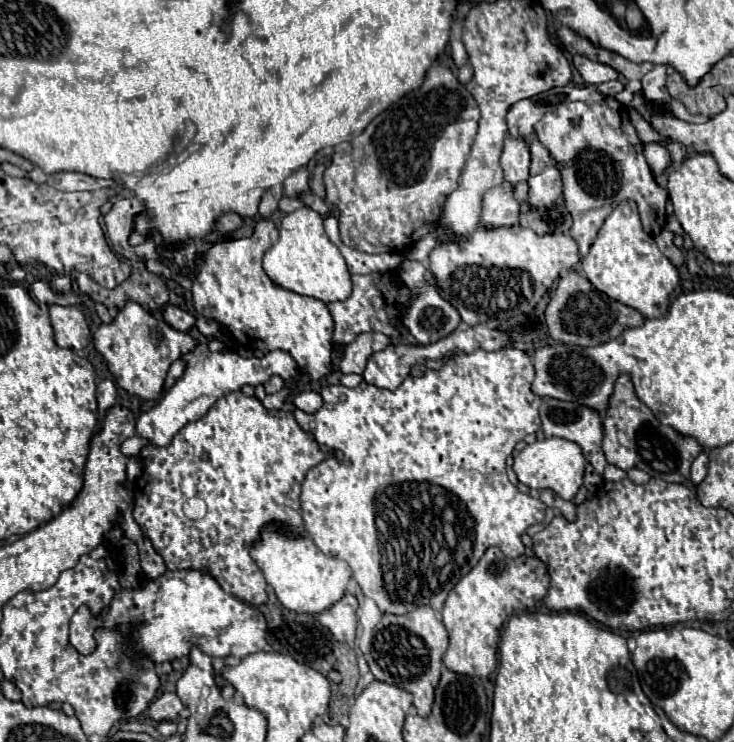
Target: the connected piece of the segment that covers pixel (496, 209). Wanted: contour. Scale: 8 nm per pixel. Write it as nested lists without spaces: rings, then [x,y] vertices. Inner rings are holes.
[[[500,183],[484,195],[482,225],[486,227],[512,227],[520,223],[520,203],[514,197],[510,183]]]

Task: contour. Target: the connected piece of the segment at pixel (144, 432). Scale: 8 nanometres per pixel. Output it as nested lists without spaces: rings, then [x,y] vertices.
[[[198,343],[194,351],[182,355],[182,361],[186,363],[182,377],[160,397],[160,401],[150,411],[144,411],[136,423],[138,435],[146,437],[150,443],[160,447],[170,445],[172,437],[186,423],[198,421],[202,415],[206,415],[208,409],[216,403],[216,399],[220,399],[222,395],[238,391],[242,389],[242,385],[256,387],[260,383],[266,383],[272,375],[280,375],[286,381],[296,377],[296,363],[286,351],[270,351],[260,359],[260,357],[242,357],[232,349],[212,353],[206,343]]]

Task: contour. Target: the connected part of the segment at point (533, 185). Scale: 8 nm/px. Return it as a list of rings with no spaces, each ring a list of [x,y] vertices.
[[[550,163],[540,175],[530,177],[528,203],[534,207],[550,207],[562,197],[562,173],[556,163]]]

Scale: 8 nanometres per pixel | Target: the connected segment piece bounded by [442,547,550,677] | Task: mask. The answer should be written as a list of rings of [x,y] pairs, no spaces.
[[[490,547],[480,563],[458,581],[450,591],[442,617],[450,633],[450,647],[444,655],[444,665],[462,675],[488,677],[496,669],[496,649],[502,621],[516,611],[526,611],[538,605],[550,589],[550,575],[546,563],[538,557],[508,559],[498,547]]]

